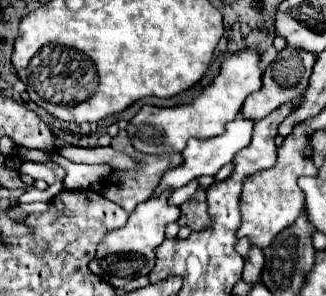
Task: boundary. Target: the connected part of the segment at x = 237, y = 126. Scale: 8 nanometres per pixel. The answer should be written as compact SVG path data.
M237 116L235 120L231 120L231 122L227 124L225 134L221 134L221 136L217 136L217 138L209 138L209 140L195 140L195 138L191 138L191 140L187 142L185 150L181 152L183 162L181 162L179 166L175 166L175 168L169 168L169 170L163 174L163 178L161 178L159 186L155 188L153 196L159 196L159 194L165 192L165 190L177 190L177 188L185 186L187 182L191 182L191 180L195 180L195 178L199 178L199 176L215 176L225 164L229 164L229 162L233 160L233 156L235 156L241 148L245 148L245 146L251 142L251 130L253 130L253 122L247 120L247 118Z

